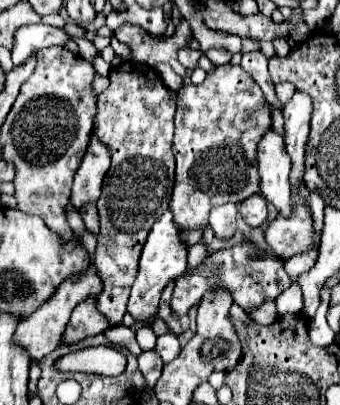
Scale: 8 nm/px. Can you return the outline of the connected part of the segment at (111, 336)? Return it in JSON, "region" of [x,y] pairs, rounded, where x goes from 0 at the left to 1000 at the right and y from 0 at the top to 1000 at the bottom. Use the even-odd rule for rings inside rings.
{"region":[[[347,800],[347,805],[318,810],[318,815],[306,820],[306,830],[312,830],[312,840],[318,840],[324,849],[365,854],[365,859],[376,859],[394,879],[406,879],[406,874],[418,869],[412,854],[406,854],[406,844],[400,844],[400,835],[394,835],[394,820],[388,820],[382,810],[371,810],[365,800]]]}

